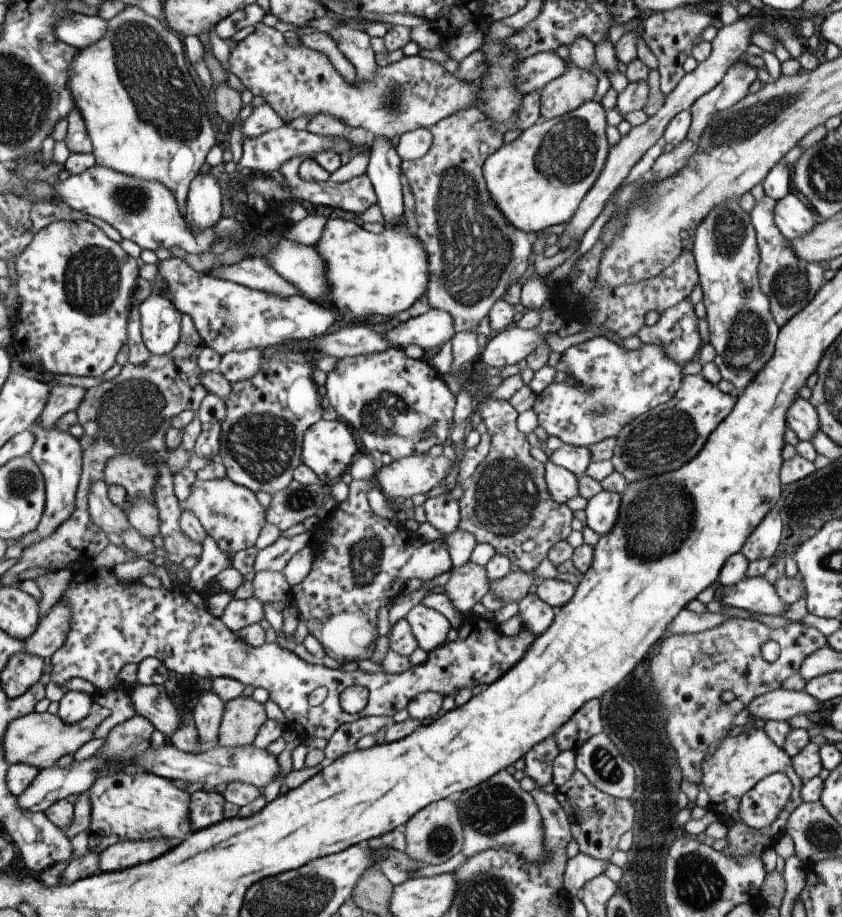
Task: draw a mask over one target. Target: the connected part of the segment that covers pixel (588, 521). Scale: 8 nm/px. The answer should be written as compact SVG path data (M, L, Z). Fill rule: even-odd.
M601 490L586 500L584 508L585 526L599 537L605 536L615 524L618 515L620 495Z

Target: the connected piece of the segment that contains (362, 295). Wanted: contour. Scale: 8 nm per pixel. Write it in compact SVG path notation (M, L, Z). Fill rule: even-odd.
M327 219L322 228L320 239L312 246L325 263L326 294L332 308L341 314L351 314L354 320L361 316L398 316L417 300L428 285L428 260L420 241L399 228L385 229L375 234L352 221Z

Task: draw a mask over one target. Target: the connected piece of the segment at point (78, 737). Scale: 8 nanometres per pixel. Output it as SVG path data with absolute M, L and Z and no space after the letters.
M93 704L89 714L77 722L66 723L57 715L52 715L45 711L37 713L36 711L11 723L8 727L8 734L4 740L4 751L6 759L10 765L15 763L30 764L40 769L52 767L58 758L63 754L73 754L78 748L81 748L85 742L93 739L93 730L109 716L110 711L105 707Z

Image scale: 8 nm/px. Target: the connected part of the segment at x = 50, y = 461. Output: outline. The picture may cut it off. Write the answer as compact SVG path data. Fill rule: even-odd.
M41 416L33 422L29 431L37 436L30 455L38 462L45 475L46 509L39 526L20 540L23 550L45 540L60 524L63 524L63 521L68 519L74 509L75 495L82 469L81 447L78 440L72 438L68 432L46 432L42 428Z

